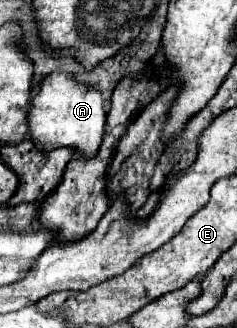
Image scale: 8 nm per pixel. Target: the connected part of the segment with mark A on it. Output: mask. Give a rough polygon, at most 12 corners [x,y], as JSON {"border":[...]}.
{"border":[[56,70],[30,104],[40,148],[98,152],[102,92]]}

